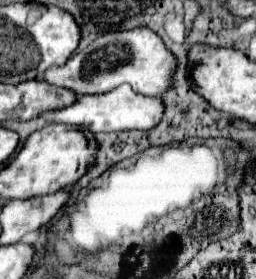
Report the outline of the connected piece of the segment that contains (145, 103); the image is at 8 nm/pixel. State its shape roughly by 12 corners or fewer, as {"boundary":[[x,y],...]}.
{"boundary":[[130,86],[80,96],[50,112],[50,122],[92,132],[152,130],[160,96]]}

